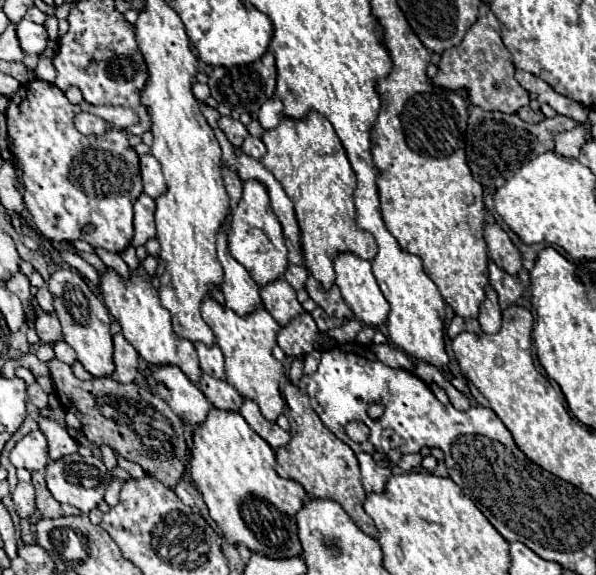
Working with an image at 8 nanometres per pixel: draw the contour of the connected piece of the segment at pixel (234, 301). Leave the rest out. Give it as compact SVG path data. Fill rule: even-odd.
M228 223L218 233L218 261L224 269L224 283L222 293L226 297L226 307L230 307L240 317L246 313L254 313L254 309L262 307L260 301L260 287L248 275L248 271L230 255L228 251Z

